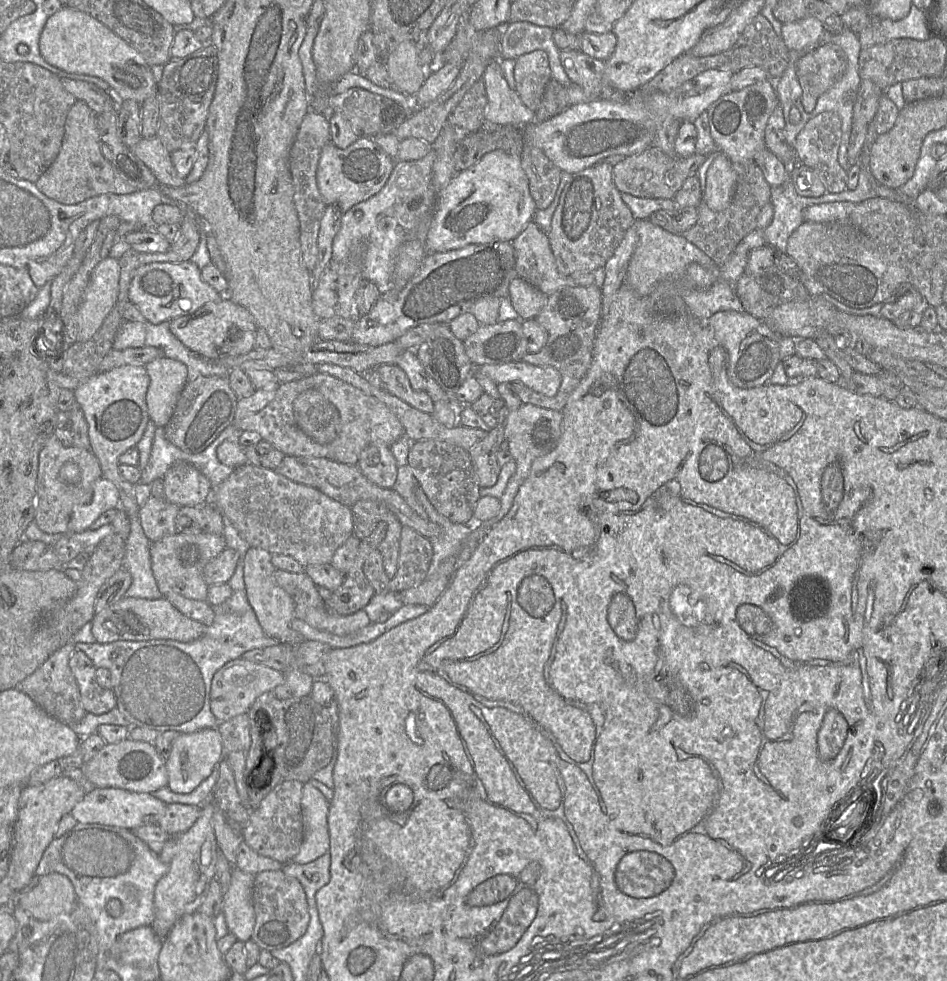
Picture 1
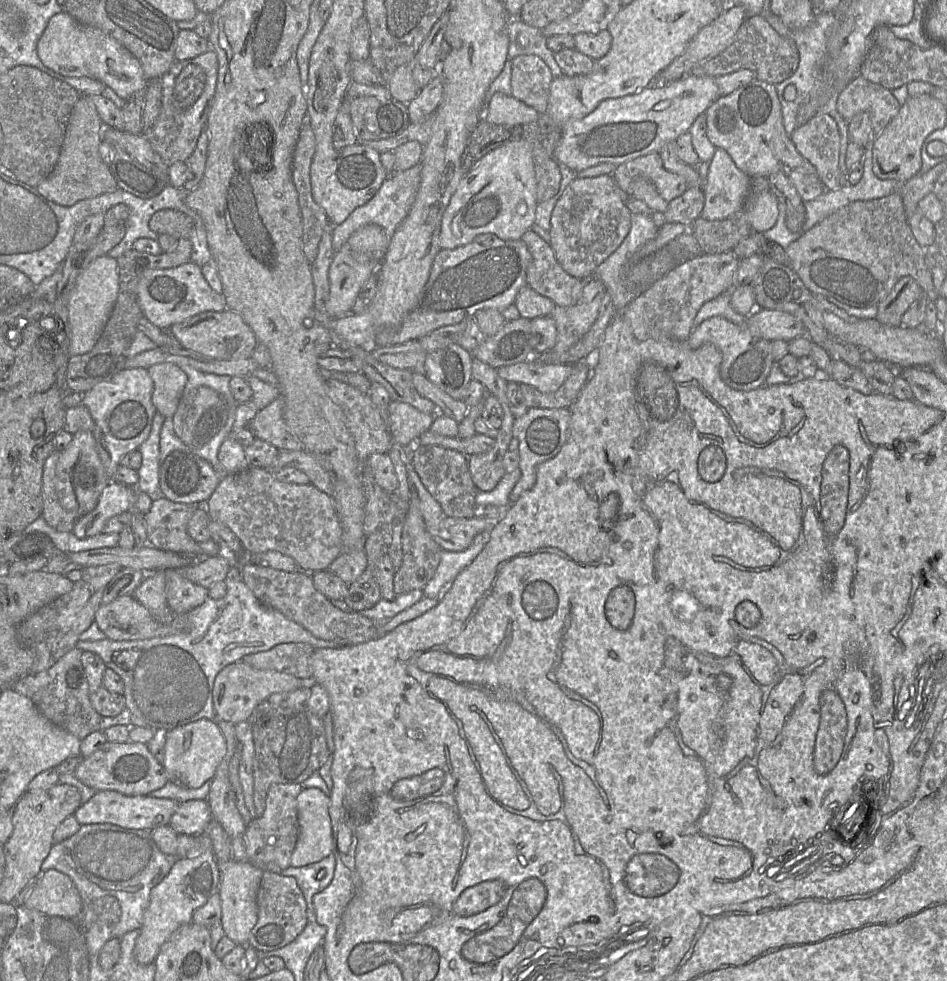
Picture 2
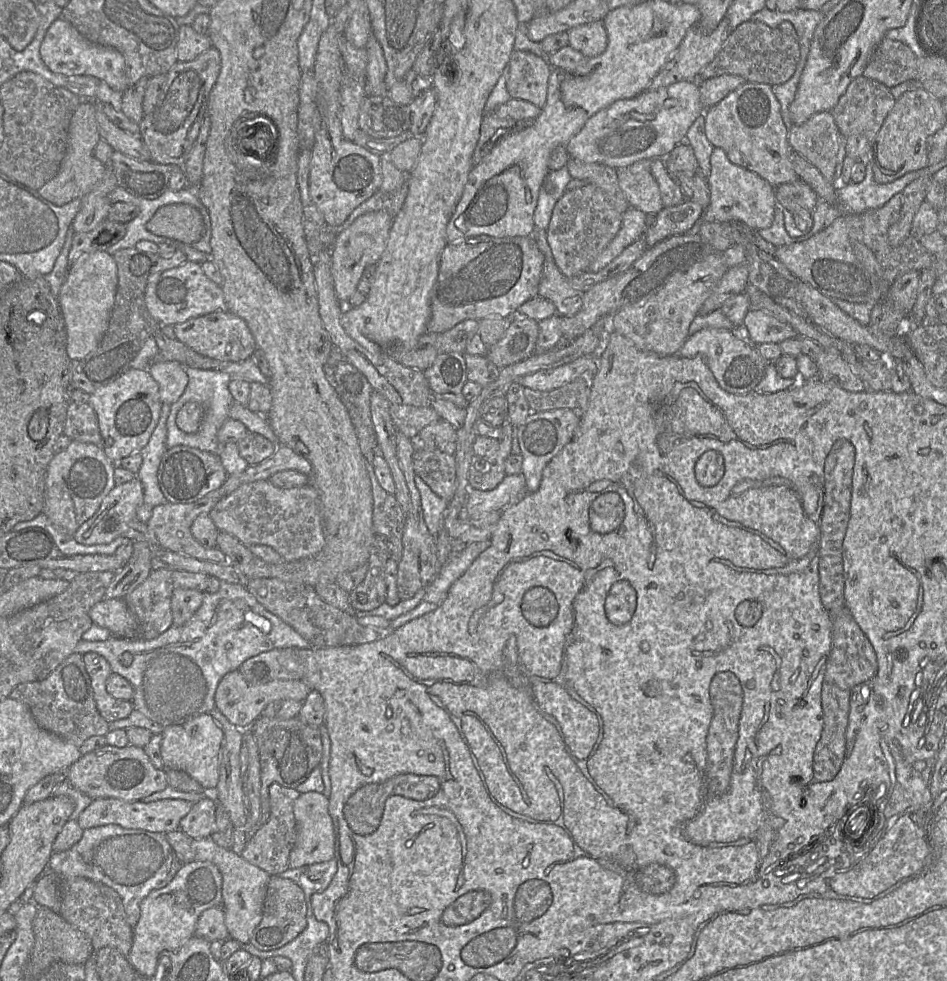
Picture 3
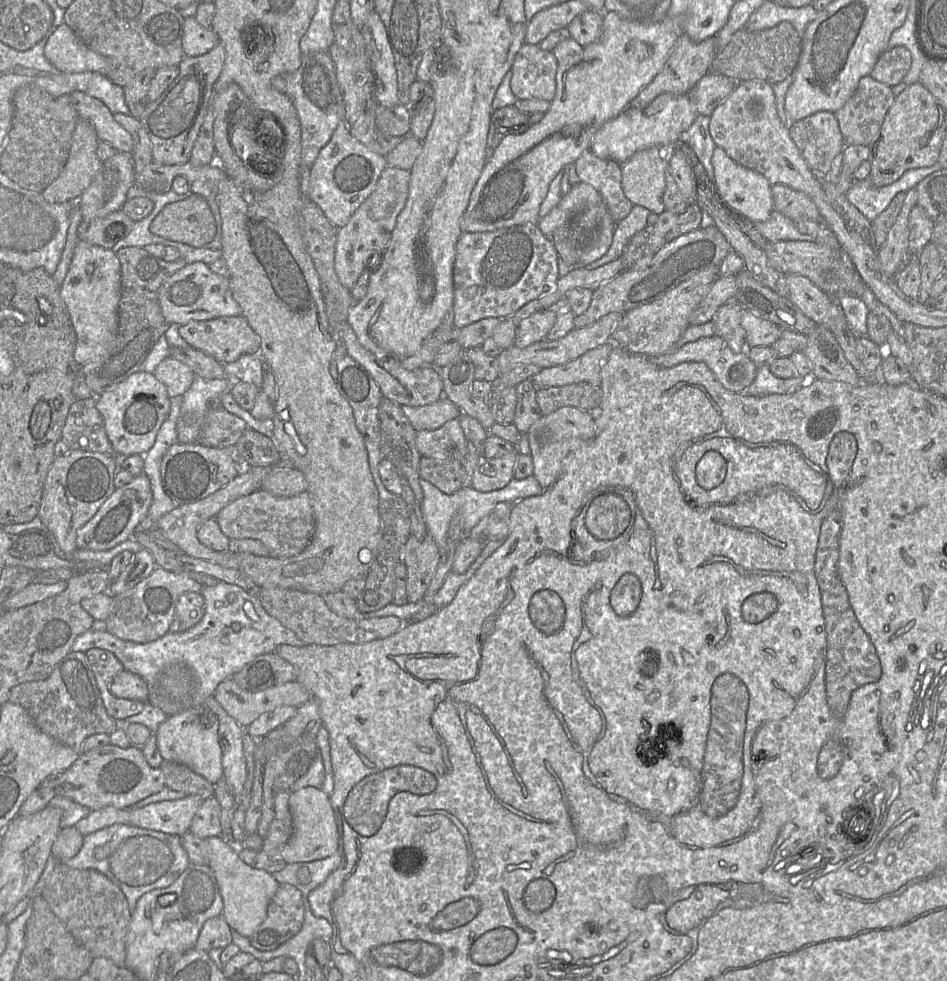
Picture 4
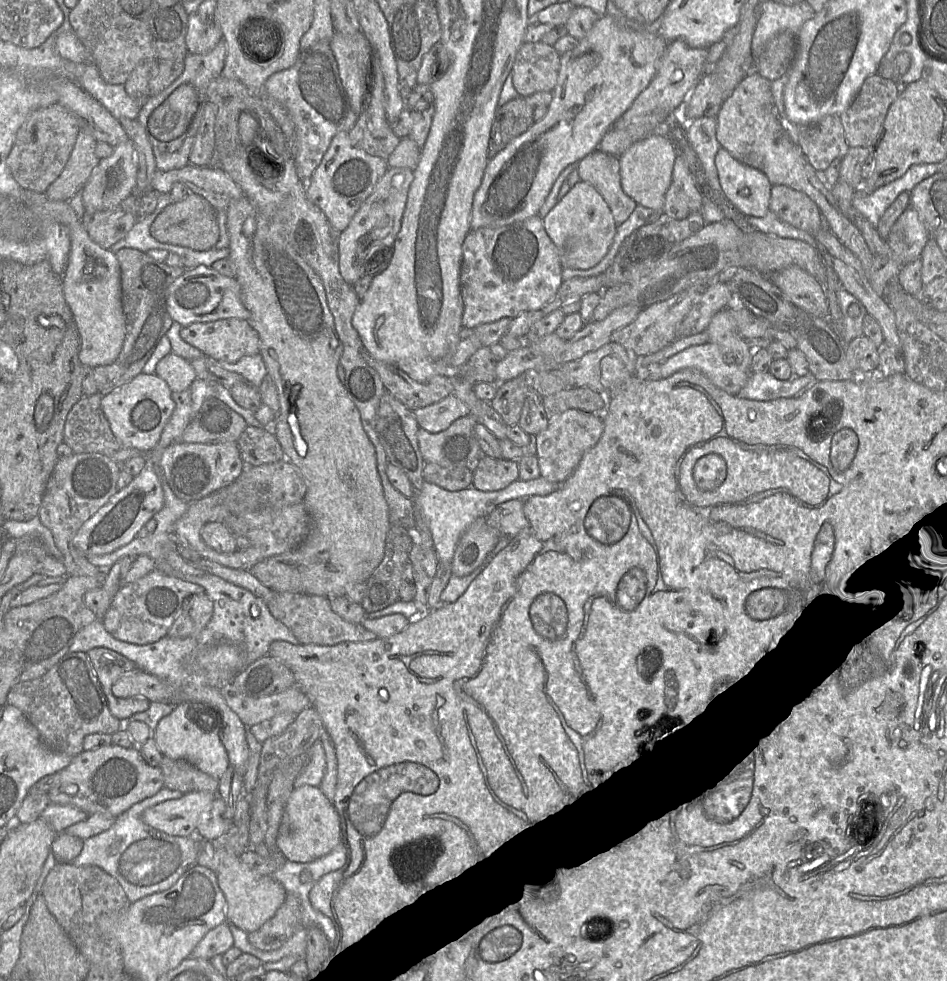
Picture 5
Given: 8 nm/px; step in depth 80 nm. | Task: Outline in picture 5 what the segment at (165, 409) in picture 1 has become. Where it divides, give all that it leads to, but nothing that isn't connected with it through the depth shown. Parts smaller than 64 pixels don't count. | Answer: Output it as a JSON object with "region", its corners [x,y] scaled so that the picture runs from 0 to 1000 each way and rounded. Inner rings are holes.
{"region":[[[184,360],[174,362],[166,370],[164,381],[176,390],[182,400],[199,397],[208,385],[201,368]]]}

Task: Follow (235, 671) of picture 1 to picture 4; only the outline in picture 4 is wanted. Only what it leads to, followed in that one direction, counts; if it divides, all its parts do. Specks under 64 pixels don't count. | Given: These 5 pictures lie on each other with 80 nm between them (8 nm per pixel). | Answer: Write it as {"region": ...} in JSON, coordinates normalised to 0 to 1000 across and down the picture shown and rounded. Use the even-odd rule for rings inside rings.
{"region":[[[245,690],[231,696],[225,709],[241,729],[259,743],[280,726],[297,720],[316,722],[329,712],[315,694],[264,705],[254,701]]]}

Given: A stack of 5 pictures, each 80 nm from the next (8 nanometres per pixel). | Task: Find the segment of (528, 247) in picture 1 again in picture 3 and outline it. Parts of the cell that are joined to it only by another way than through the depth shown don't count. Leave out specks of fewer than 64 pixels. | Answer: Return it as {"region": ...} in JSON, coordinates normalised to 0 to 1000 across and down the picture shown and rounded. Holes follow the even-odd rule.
{"region":[[[576,263],[568,301],[583,307],[591,322],[604,322],[614,315],[617,298],[604,293],[585,265]]]}

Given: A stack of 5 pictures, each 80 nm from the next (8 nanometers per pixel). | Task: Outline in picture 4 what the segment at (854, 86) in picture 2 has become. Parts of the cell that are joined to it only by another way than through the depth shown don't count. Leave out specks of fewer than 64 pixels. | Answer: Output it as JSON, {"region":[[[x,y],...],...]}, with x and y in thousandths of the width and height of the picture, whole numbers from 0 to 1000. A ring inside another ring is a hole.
{"region":[[[918,76],[910,78],[895,104],[882,114],[886,131],[893,148],[919,149],[930,131],[935,118],[945,103],[941,89],[923,82]]]}

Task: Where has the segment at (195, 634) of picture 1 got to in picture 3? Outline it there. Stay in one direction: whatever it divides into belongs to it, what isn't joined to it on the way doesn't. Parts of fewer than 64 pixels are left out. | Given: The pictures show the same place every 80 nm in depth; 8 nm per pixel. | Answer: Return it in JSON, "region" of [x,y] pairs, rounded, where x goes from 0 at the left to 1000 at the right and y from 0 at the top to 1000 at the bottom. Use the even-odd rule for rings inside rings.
{"region":[[[109,610],[96,619],[94,628],[98,635],[112,640],[120,648],[134,651],[147,649],[146,633],[130,611]]]}

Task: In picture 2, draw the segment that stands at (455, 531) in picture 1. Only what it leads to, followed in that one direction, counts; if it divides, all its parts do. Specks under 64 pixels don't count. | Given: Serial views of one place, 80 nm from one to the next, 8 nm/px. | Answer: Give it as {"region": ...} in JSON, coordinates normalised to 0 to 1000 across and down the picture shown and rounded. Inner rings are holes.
{"region":[[[504,546],[498,555],[485,563],[466,563],[466,570],[456,590],[448,598],[448,609],[465,611],[466,607],[477,595],[483,586],[490,581],[510,561],[514,551],[513,546]]]}

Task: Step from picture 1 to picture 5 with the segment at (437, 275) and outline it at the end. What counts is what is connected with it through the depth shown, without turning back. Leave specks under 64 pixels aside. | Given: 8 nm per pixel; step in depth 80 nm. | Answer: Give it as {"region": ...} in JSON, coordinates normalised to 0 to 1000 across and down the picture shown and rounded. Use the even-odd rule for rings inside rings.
{"region":[[[569,219],[534,230],[496,234],[489,247],[488,256],[486,293],[490,310],[489,333],[502,334],[531,323],[543,324],[551,318],[568,316],[584,304],[596,286],[590,255],[578,239],[573,222]]]}

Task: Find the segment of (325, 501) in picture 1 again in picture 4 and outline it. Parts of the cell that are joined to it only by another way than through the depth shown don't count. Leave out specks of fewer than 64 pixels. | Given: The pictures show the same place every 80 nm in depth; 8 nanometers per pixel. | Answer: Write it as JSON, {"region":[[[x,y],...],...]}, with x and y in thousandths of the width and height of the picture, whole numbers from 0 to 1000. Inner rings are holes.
{"region":[[[271,498],[234,518],[225,529],[242,549],[273,550],[283,559],[284,567],[293,569],[304,569],[318,564],[333,541],[333,527],[323,501],[309,507],[294,507]]]}

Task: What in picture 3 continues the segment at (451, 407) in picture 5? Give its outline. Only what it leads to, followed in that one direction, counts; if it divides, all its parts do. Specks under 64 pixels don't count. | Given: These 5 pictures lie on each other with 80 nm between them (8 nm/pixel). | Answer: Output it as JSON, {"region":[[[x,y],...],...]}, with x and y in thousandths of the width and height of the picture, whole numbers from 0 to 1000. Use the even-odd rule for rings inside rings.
{"region":[[[414,412],[412,422],[418,439],[422,439],[440,453],[442,440],[466,427],[457,415],[438,415],[429,412]]]}

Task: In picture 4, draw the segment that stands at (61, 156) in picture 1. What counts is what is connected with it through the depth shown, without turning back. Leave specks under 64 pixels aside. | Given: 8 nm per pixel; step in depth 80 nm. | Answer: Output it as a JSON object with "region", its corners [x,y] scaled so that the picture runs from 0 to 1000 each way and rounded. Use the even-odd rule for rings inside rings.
{"region":[[[83,121],[67,172],[43,196],[46,204],[52,207],[81,206],[108,170],[102,160],[105,145],[97,126]]]}

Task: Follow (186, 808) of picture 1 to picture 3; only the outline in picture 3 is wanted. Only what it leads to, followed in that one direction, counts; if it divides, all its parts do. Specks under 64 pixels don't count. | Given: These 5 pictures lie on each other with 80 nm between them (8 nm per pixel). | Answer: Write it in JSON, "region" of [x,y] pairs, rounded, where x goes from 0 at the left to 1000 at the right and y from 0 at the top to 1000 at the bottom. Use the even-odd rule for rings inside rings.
{"region":[[[226,807],[220,808],[214,814],[204,819],[202,826],[195,831],[189,839],[189,845],[204,855],[221,853],[227,844],[227,830],[229,817]]]}

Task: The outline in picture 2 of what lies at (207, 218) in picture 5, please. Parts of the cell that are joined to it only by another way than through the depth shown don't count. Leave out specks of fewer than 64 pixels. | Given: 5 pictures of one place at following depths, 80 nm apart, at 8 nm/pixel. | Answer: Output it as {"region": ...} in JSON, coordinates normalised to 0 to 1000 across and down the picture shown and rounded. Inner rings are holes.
{"region":[[[175,212],[161,219],[157,231],[167,240],[176,239],[187,244],[200,243],[204,223],[189,214]]]}

